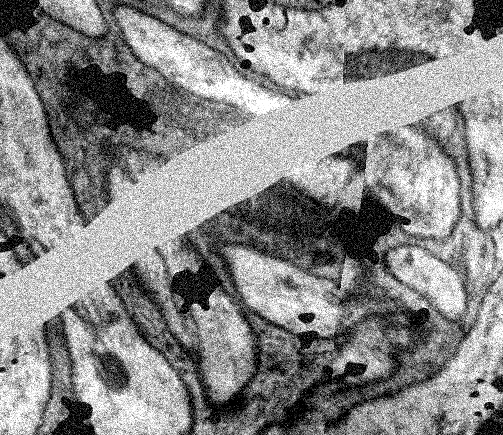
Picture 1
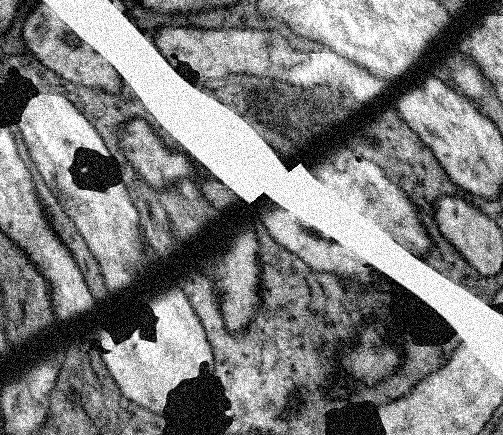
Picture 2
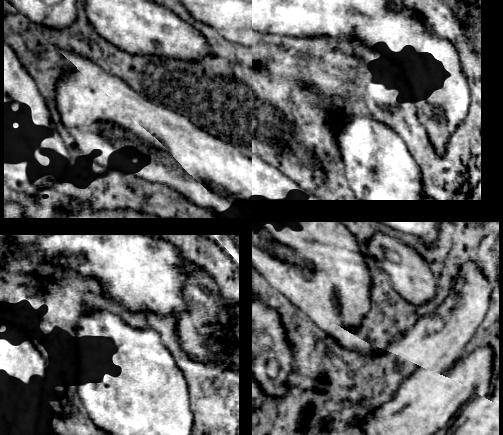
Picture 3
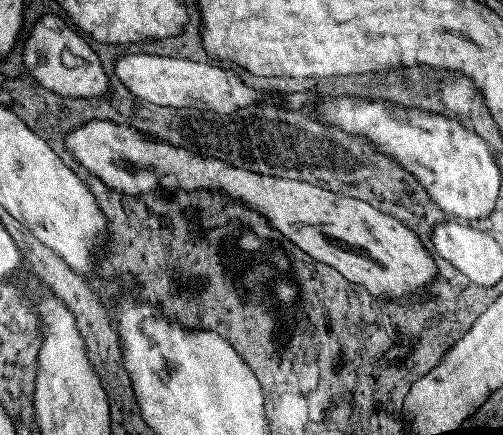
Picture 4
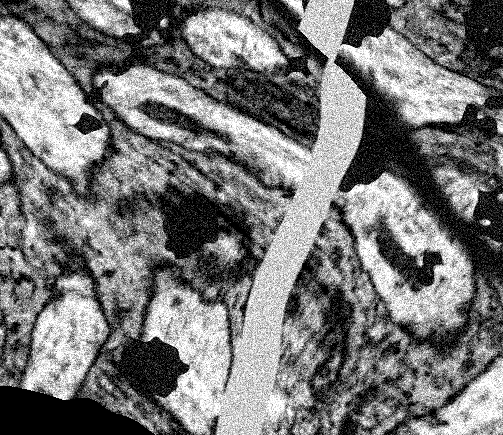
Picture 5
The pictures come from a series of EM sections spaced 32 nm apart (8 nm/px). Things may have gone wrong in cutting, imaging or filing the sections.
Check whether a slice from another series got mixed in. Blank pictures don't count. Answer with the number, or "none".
none

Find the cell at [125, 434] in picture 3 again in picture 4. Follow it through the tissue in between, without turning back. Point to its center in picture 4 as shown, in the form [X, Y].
[193, 391]

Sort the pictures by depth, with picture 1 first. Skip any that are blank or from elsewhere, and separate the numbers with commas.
1, 2, 4, 5, 3

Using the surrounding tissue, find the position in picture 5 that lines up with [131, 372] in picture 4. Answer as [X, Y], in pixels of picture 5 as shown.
[143, 318]

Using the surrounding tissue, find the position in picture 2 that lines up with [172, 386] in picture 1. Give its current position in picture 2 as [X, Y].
[183, 313]

